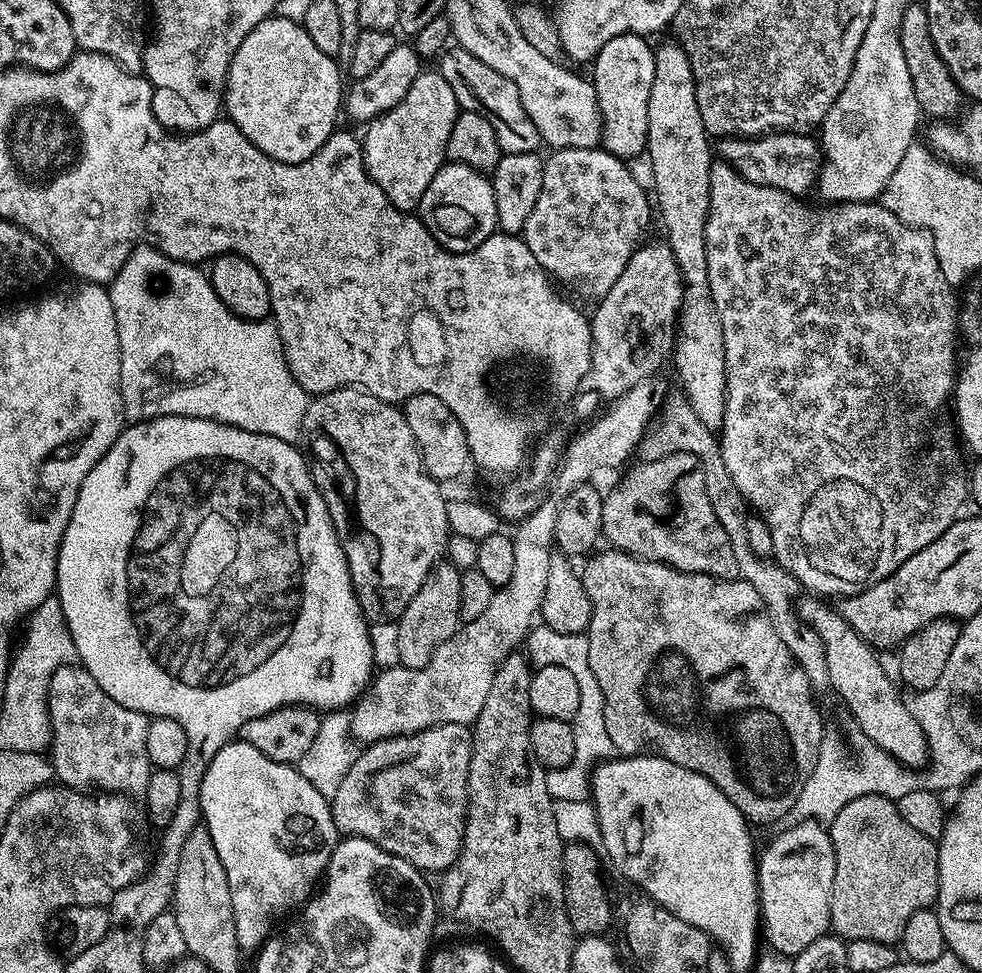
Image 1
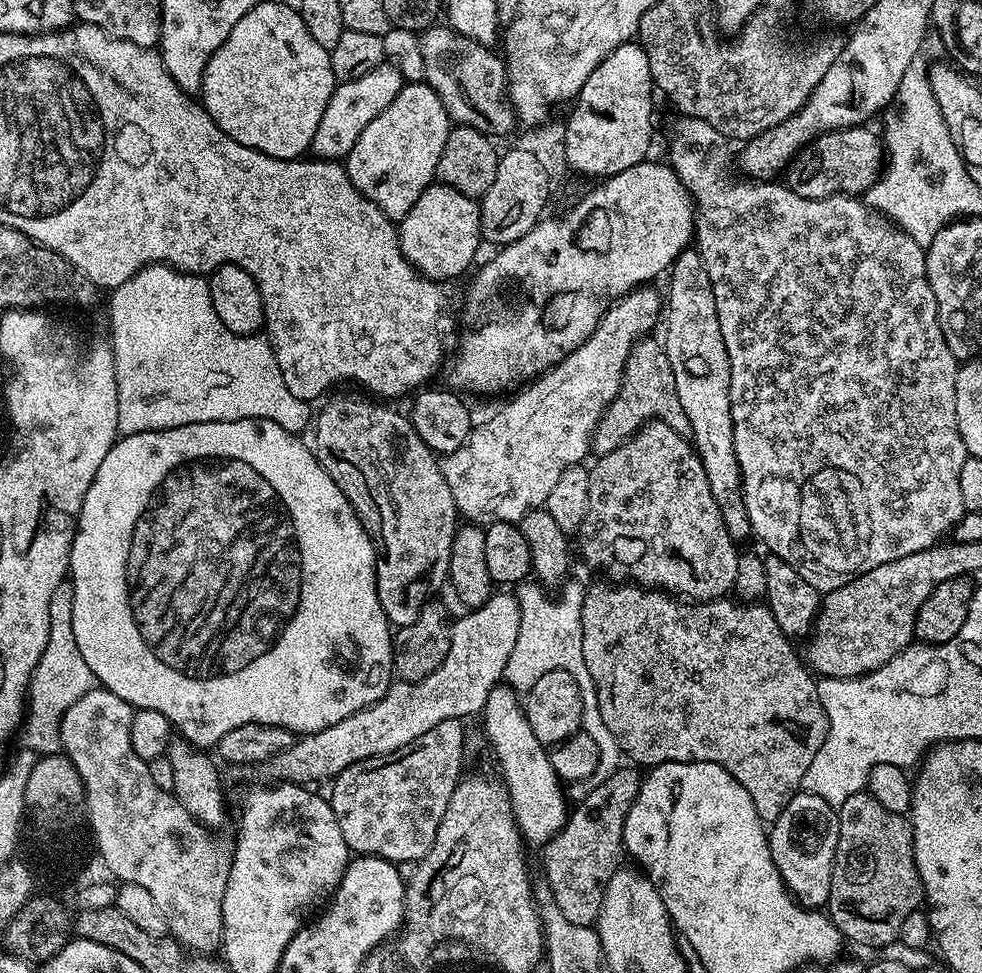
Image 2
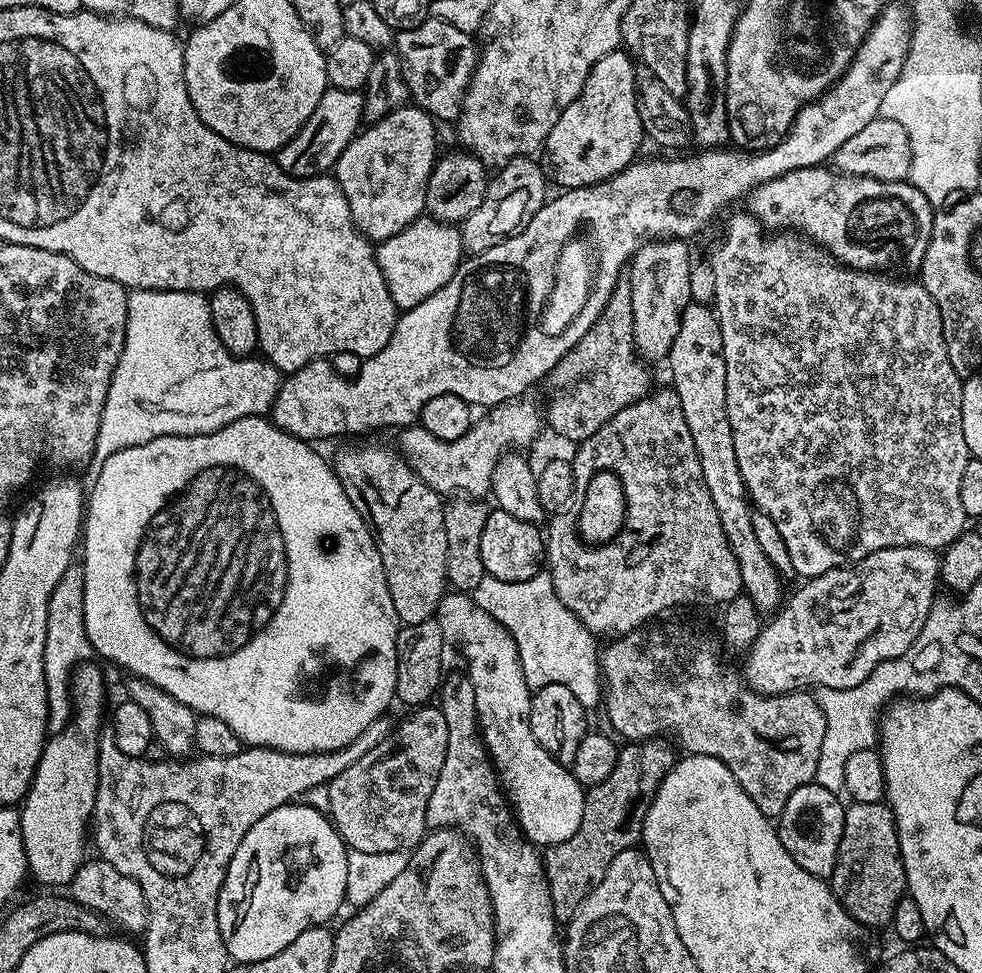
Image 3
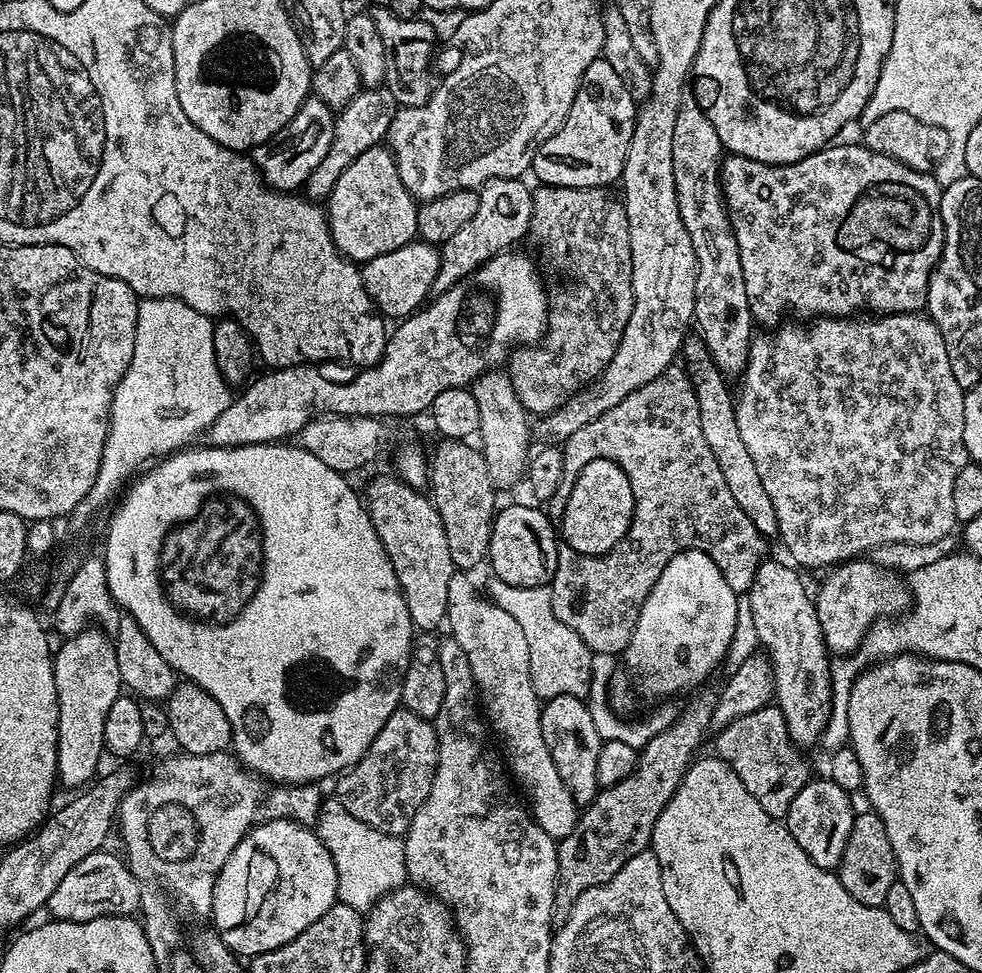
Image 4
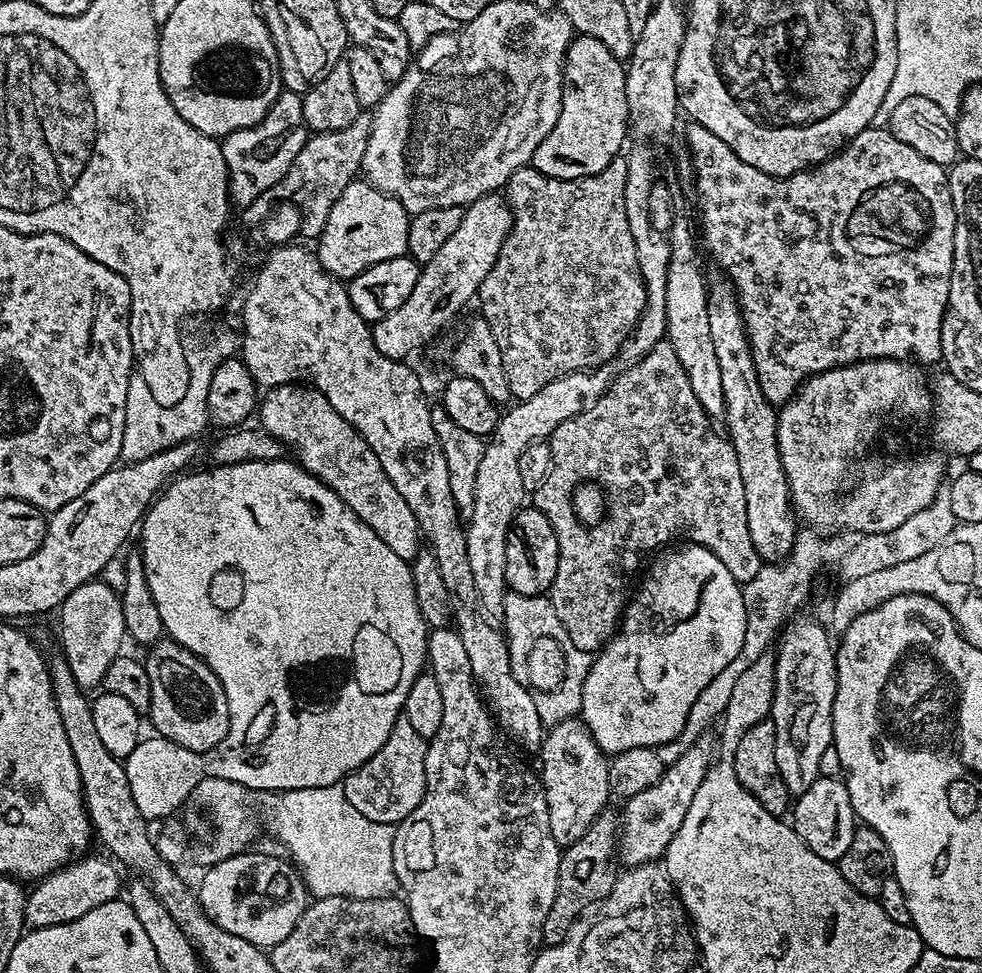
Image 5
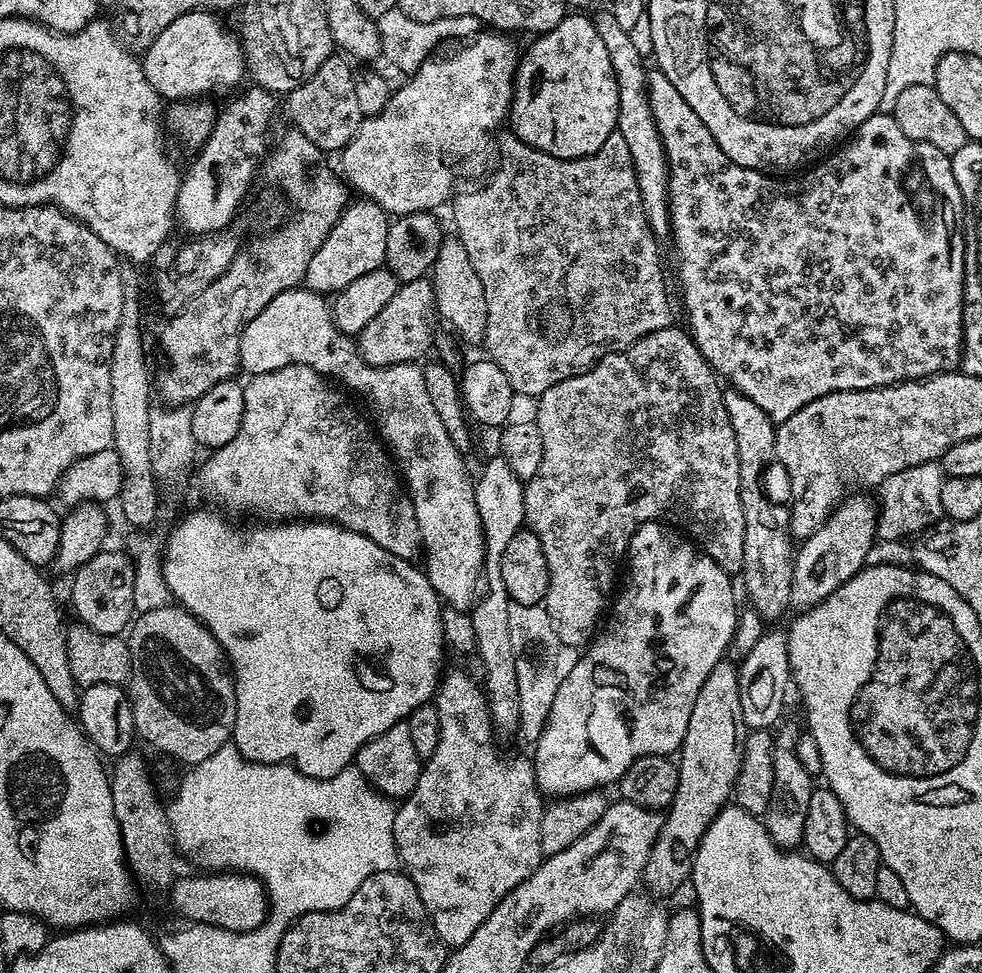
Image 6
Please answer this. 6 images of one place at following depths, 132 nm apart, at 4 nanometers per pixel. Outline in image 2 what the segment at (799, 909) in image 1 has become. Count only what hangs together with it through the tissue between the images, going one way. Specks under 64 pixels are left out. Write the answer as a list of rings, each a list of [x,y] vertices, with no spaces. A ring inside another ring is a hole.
[[[803,790],[790,798],[786,810],[782,810],[782,814],[771,821],[768,845],[774,866],[780,871],[784,885],[793,898],[806,908],[820,910],[828,903],[839,833],[840,817],[837,809]]]

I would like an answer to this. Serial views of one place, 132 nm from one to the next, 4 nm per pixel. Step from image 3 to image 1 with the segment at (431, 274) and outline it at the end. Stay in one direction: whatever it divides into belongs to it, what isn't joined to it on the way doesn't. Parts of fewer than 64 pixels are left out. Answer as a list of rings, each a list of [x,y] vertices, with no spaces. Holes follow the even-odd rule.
[[[446,162],[430,178],[426,194],[418,209],[420,220],[440,245],[451,252],[472,252],[498,228],[498,206],[494,198],[494,186],[485,173],[465,164]]]

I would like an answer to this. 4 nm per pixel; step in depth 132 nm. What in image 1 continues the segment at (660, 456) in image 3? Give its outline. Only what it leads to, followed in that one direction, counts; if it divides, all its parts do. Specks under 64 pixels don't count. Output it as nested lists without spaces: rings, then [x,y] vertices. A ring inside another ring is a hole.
[[[675,452],[637,465],[637,468],[629,467],[620,485],[604,496],[603,539],[609,540],[607,543],[621,552],[629,552],[631,556],[643,560],[657,560],[683,572],[697,572],[719,580],[737,579],[740,571],[738,561],[734,558],[734,546],[730,546],[730,538],[726,538],[726,530],[722,530],[722,522],[718,522],[718,517],[710,507],[710,498],[706,498],[706,478],[698,458],[694,458],[694,454]]]

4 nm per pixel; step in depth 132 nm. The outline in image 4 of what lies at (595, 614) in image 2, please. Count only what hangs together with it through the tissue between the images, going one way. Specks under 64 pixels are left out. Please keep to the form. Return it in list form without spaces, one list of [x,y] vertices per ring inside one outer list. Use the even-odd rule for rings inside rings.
[[[775,706],[759,708],[754,710],[754,714],[730,722],[730,726],[719,729],[715,735],[715,755],[734,770],[738,783],[758,798],[758,806],[771,816],[787,817],[790,802],[798,798],[798,790],[807,786],[810,773],[808,760],[804,757],[807,755],[790,738],[782,710]]]

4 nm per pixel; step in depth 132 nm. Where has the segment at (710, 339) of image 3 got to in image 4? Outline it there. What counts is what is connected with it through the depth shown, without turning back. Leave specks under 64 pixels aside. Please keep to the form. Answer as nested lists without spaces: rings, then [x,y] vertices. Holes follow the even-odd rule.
[[[766,558],[758,566],[758,574],[754,574],[752,588],[746,593],[750,600],[750,614],[754,618],[754,628],[760,639],[763,651],[772,661],[772,685],[774,687],[775,707],[782,710],[782,718],[786,718],[786,730],[796,747],[809,750],[815,744],[821,743],[826,722],[830,718],[832,709],[832,673],[830,671],[830,653],[828,645],[824,643],[824,631],[820,625],[820,615],[816,612],[810,588],[804,585],[791,563],[783,564],[780,560]]]

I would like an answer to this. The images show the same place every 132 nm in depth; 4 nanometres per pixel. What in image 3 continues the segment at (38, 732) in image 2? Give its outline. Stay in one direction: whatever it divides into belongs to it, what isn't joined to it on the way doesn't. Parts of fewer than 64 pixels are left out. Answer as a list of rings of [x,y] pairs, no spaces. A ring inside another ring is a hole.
[[[73,562],[58,578],[58,586],[54,586],[54,594],[50,594],[50,602],[46,610],[46,646],[44,647],[44,677],[46,678],[46,702],[48,703],[48,731],[61,732],[72,718],[72,671],[79,664],[85,663],[93,655],[92,643],[86,638],[84,629],[84,566]]]

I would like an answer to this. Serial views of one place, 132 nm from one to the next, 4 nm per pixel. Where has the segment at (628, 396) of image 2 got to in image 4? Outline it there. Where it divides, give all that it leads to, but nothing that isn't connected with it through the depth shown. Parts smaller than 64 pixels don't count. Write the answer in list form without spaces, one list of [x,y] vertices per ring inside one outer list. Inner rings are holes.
[[[540,186],[532,194],[532,217],[528,227],[530,240],[533,240],[542,251],[548,255],[548,260],[569,280],[572,284],[564,284],[550,296],[548,309],[548,326],[539,341],[538,346],[520,346],[511,353],[506,365],[506,371],[510,382],[514,386],[514,394],[518,394],[518,402],[522,402],[524,409],[530,414],[547,414],[560,407],[565,400],[575,397],[585,386],[591,385],[597,378],[603,376],[610,358],[618,350],[618,342],[622,342],[622,334],[626,330],[626,322],[630,322],[630,314],[634,310],[634,290],[632,289],[632,259],[630,258],[630,230],[626,222],[626,210],[624,201],[616,196],[608,188],[554,188]]]

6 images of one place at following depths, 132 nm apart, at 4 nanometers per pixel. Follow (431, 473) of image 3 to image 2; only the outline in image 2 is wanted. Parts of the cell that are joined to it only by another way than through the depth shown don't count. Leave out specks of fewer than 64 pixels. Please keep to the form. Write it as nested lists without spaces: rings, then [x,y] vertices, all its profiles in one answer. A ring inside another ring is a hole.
[[[641,286],[627,292],[620,300],[613,300],[612,304],[604,312],[596,329],[590,334],[590,338],[586,338],[586,342],[582,342],[582,346],[578,346],[578,350],[571,352],[565,360],[559,364],[553,364],[547,372],[535,377],[527,386],[521,387],[516,397],[509,404],[504,404],[485,424],[477,423],[473,427],[472,433],[469,434],[467,442],[462,446],[458,446],[458,450],[447,453],[440,460],[440,469],[446,478],[446,486],[450,486],[450,494],[454,494],[454,502],[456,503],[457,513],[465,521],[471,522],[477,526],[487,526],[489,524],[497,524],[498,522],[506,522],[507,524],[519,525],[520,520],[527,512],[532,512],[533,509],[547,505],[550,498],[550,490],[558,483],[558,477],[562,475],[562,470],[566,470],[571,464],[581,463],[585,458],[584,455],[589,455],[592,447],[592,431],[596,428],[596,423],[602,418],[604,409],[610,406],[610,402],[618,394],[620,383],[624,377],[624,367],[626,366],[626,358],[630,354],[633,344],[641,339],[652,327],[657,324],[662,316],[662,296],[652,289],[652,286]]]

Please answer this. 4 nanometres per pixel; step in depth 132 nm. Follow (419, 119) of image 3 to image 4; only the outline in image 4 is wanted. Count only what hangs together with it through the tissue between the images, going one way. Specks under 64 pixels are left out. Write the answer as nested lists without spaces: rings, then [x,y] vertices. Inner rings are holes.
[[[384,146],[366,150],[366,154],[358,154],[358,158],[354,158],[354,162],[350,162],[350,166],[346,166],[342,178],[338,178],[338,182],[334,182],[334,190],[327,198],[328,225],[330,234],[334,238],[334,246],[345,258],[353,262],[373,260],[378,258],[378,254],[390,254],[390,250],[398,250],[417,239],[417,207],[417,201],[413,200],[411,194],[406,190],[406,186],[402,184],[396,159],[392,156],[391,151]]]

